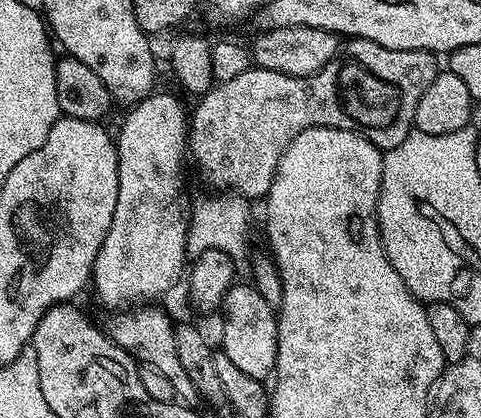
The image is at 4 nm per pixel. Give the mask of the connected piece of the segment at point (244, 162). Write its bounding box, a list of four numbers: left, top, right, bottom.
[187,38,439,198]

